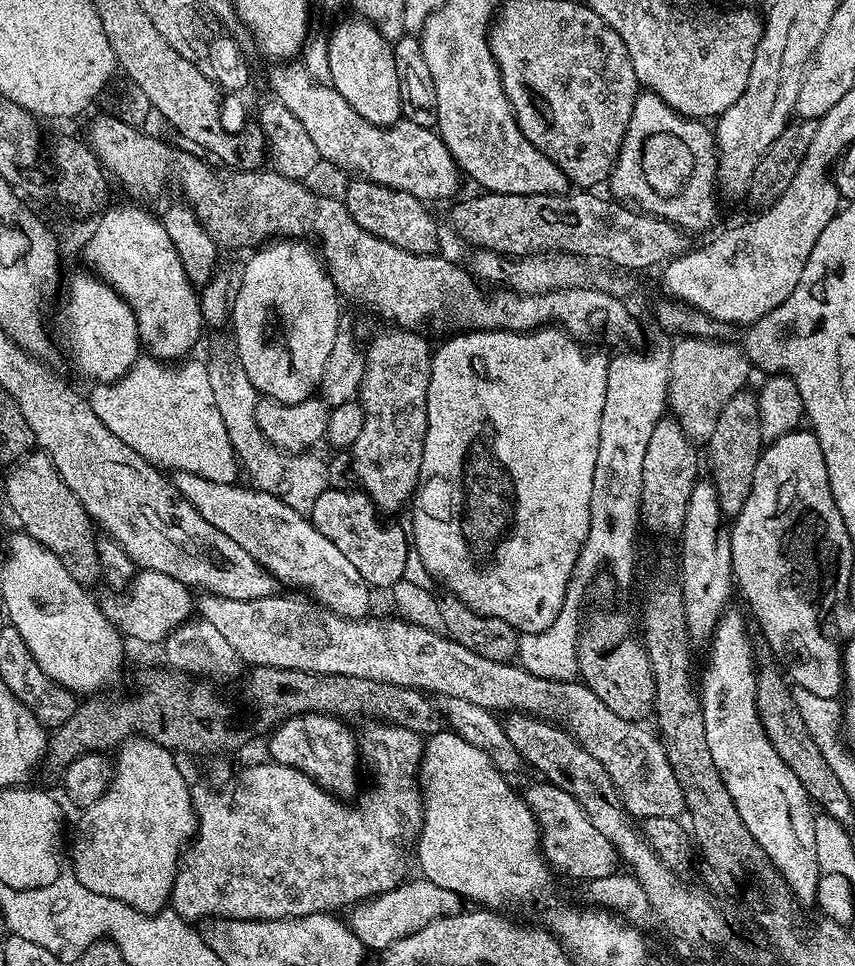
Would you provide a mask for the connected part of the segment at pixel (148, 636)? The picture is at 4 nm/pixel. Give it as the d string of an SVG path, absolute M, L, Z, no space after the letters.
M145 568L137 571L123 594L108 594L102 607L125 637L133 636L144 644L159 645L181 624L194 616L194 592L187 584L170 578L170 574L158 574L158 570Z

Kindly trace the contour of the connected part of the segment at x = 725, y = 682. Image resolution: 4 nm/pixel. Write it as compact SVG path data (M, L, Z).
M725 611L707 645L708 669L698 680L700 707L704 709L706 746L710 746L710 758L714 758L714 766L718 766L722 774L726 790L730 790L730 798L734 798L734 806L742 822L746 822L746 830L750 830L750 834L754 834L754 842L766 850L766 858L770 858L773 866L780 871L781 878L796 897L797 905L812 906L816 903L816 891L822 875L814 840L817 813L812 797L802 782L798 782L794 770L778 758L778 750L774 750L758 718L758 656L754 648L752 652L752 640L748 637L749 621L741 612Z

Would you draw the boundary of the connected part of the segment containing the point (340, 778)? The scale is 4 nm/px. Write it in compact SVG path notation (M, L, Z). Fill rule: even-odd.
M306 712L291 716L271 733L269 756L275 763L302 770L332 795L348 800L358 788L359 739L345 721L331 714Z

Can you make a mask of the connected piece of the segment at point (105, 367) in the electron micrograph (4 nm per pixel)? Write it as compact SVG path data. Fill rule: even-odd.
M83 270L68 284L68 305L64 312L68 315L68 348L76 368L92 382L111 382L120 380L130 370L130 366L141 355L142 345L134 318L134 310L117 294L113 288L91 271Z

